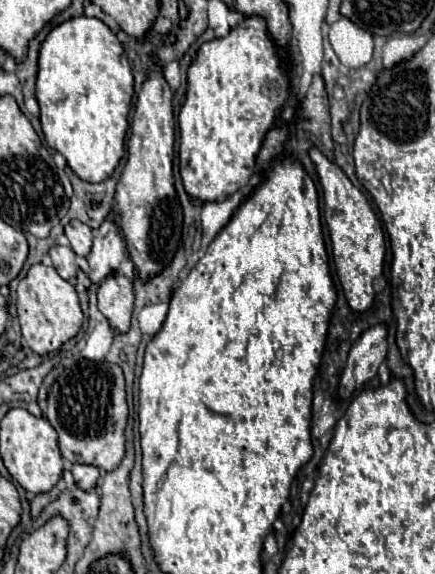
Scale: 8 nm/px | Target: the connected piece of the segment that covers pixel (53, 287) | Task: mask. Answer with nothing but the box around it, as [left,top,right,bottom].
[16,263,84,357]

